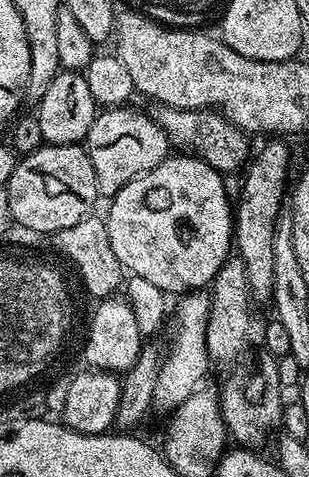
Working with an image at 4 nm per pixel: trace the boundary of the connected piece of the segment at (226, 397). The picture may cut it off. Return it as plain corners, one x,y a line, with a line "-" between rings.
229,259
227,263
218,271
218,275
212,280
210,286
210,300
212,306
208,312
208,323
206,327
206,351
208,352
209,362
220,372
220,389
218,388
218,396
220,399
220,410
224,416
224,425
228,429
228,436
237,446
245,449
254,449
257,451
263,450
263,445
268,441
268,433
275,434
277,430
281,428
284,419
284,407
286,404
286,386
281,383
278,379
278,367
276,366
277,358
271,357
268,353
265,353
262,346
264,344
264,326
266,324
266,317
263,317
258,310
255,309
257,306
254,304
254,298
250,291
250,283
246,279
246,267
239,259

